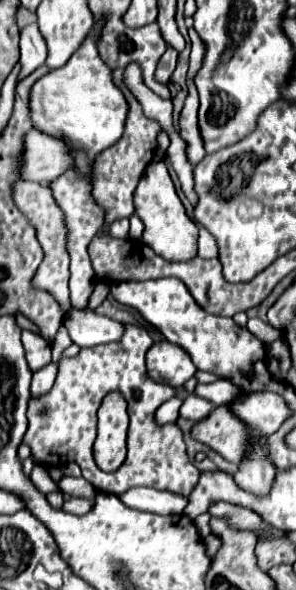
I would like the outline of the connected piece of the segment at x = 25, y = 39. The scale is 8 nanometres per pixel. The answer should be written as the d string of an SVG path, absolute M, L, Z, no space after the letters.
M31 23L29 27L21 29L21 75L19 79L23 79L25 75L29 75L31 71L35 71L39 65L45 63L47 59L47 45L45 39L37 27L37 23Z

